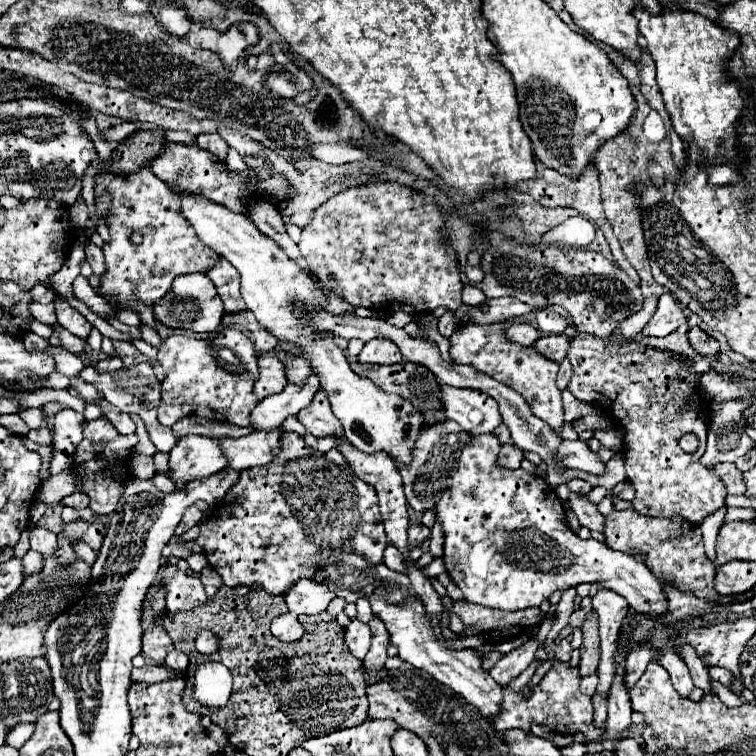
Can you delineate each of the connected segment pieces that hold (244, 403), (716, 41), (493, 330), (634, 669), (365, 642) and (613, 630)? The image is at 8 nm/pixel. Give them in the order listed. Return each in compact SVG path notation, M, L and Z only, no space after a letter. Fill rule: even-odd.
M226 328L218 334L210 334L208 338L170 336L158 348L158 362L166 370L158 406L160 424L172 426L184 416L220 420L234 426L250 424L250 412L260 402L254 394L258 356L252 340L244 332Z
M638 6L632 14L636 16L638 30L646 38L648 50L656 62L660 92L670 112L672 126L686 144L690 160L704 162L700 166L708 172L710 184L726 186L738 182L742 148L736 144L734 122L742 116L744 100L740 98L738 84L730 82L726 76L726 60L736 50L740 36L734 30L724 30L718 22L690 10L666 8L658 14L650 14ZM714 156L722 156L732 164L712 166L710 162Z
M472 320L460 322L450 340L450 358L454 364L468 364L474 366L478 372L492 376L494 380L514 388L532 408L532 414L546 424L554 426L554 430L562 432L564 424L564 412L562 412L562 400L560 390L556 388L556 374L558 364L536 352L534 348L526 348L520 344L514 344L506 338L506 326L504 322L494 324L476 324Z
M648 644L634 646L628 652L628 658L626 658L626 686L628 688L632 688L638 682L638 678L644 674L646 666L652 662L654 656L656 656L656 648Z
M352 620L346 628L346 646L358 660L364 660L370 650L370 628L360 620Z
M600 588L598 594L592 598L594 610L600 616L600 640L602 640L602 658L598 666L598 692L608 694L610 682L614 678L614 656L618 650L618 634L622 616L626 616L628 602L622 600L618 594Z

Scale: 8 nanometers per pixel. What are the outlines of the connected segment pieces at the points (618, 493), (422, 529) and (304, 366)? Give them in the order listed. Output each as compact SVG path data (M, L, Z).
M624 481L621 484L618 484L613 489L613 496L626 500L626 501L633 501L635 497L635 490L632 486L632 484L623 484L623 483L630 483L629 481Z
M410 522L410 526L408 526L408 548L422 546L422 542L426 542L428 538L430 538L430 530L424 524Z
M294 354L286 364L286 376L288 376L288 382L302 384L306 380L306 376L310 376L310 366L308 366L306 358L300 354Z

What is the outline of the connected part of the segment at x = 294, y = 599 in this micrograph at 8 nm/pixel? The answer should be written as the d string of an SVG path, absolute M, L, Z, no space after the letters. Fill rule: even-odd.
M302 578L288 594L284 594L286 604L294 616L300 614L320 614L328 608L334 594L326 590L324 584L310 582L308 578Z

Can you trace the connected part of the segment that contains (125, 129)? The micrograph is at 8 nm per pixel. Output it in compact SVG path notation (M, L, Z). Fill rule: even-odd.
M125 121L120 125L108 128L107 130L103 131L102 134L108 142L121 142L139 130L140 128L138 127L137 123Z

